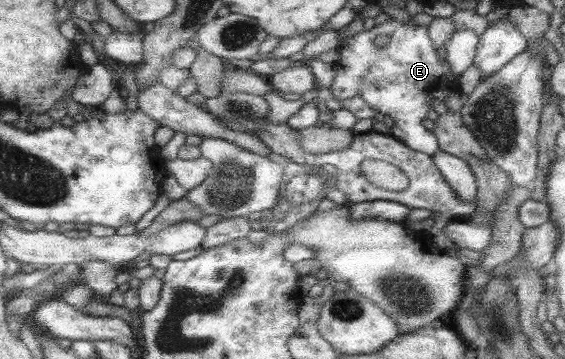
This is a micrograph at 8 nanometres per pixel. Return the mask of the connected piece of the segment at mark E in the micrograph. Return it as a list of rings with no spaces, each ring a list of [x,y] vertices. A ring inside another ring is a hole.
[[[389,18],[379,25],[374,25],[371,29],[358,32],[354,35],[347,36],[340,46],[341,50],[337,50],[337,62],[334,62],[335,76],[333,77],[330,91],[336,98],[335,102],[339,102],[351,97],[359,97],[369,108],[377,113],[377,117],[389,116],[393,120],[393,126],[390,128],[389,134],[408,146],[415,152],[432,156],[438,151],[435,135],[429,132],[421,121],[426,112],[432,109],[429,106],[429,98],[434,97],[437,100],[445,100],[447,94],[458,93],[458,76],[454,76],[449,72],[445,60],[438,60],[436,50],[431,47],[426,27],[416,25],[411,20],[407,23]],[[377,36],[387,36],[385,46],[377,48],[373,41]]]

